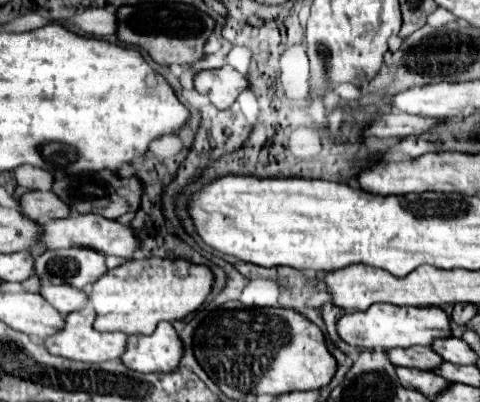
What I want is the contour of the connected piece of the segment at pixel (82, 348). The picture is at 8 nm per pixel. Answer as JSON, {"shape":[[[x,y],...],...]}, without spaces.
{"shape":[[[91,306],[67,314],[67,326],[59,334],[53,334],[51,338],[47,338],[45,346],[51,350],[51,354],[63,356],[63,358],[69,358],[69,360],[75,360],[75,362],[101,364],[101,362],[107,362],[107,360],[119,360],[123,356],[125,348],[127,348],[129,336],[123,334],[123,332],[115,332],[115,334],[97,332],[93,328],[93,322],[95,322],[95,310]]]}

